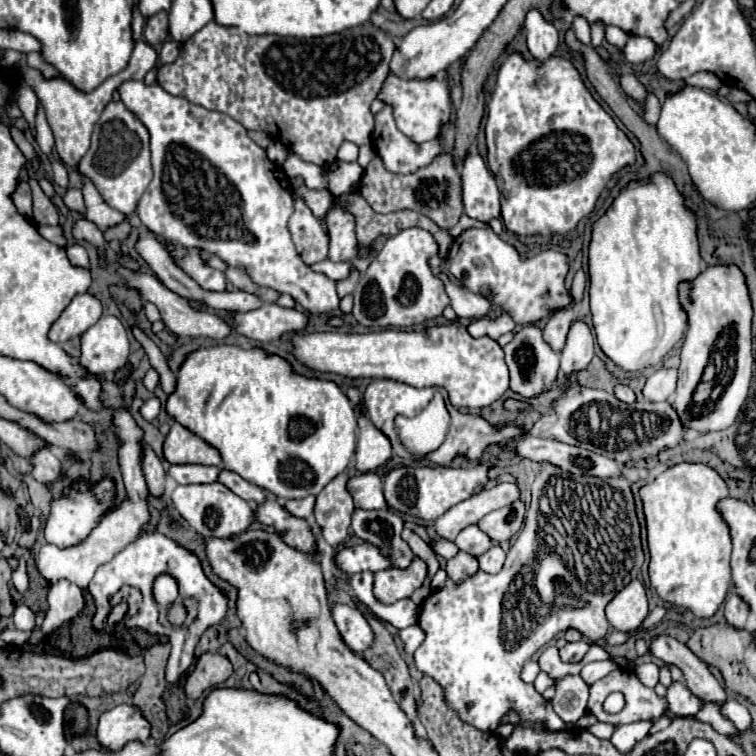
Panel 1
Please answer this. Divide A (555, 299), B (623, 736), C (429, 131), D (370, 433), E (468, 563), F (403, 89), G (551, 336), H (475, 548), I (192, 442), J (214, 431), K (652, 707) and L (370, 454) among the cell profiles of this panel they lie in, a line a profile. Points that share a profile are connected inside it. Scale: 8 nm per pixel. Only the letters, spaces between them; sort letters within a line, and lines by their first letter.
A
B
C F
D L
E
G
H
I
J
K

